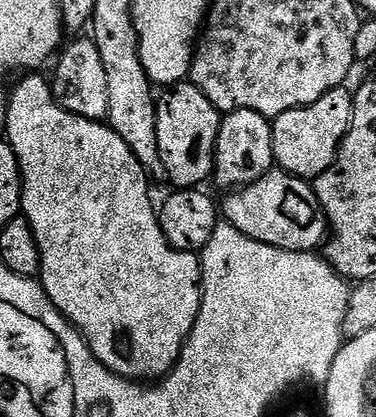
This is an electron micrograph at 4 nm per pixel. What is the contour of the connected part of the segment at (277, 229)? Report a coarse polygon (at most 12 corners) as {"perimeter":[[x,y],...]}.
{"perimeter":[[279,167],[229,192],[242,235],[310,253],[330,230],[303,177]]}

